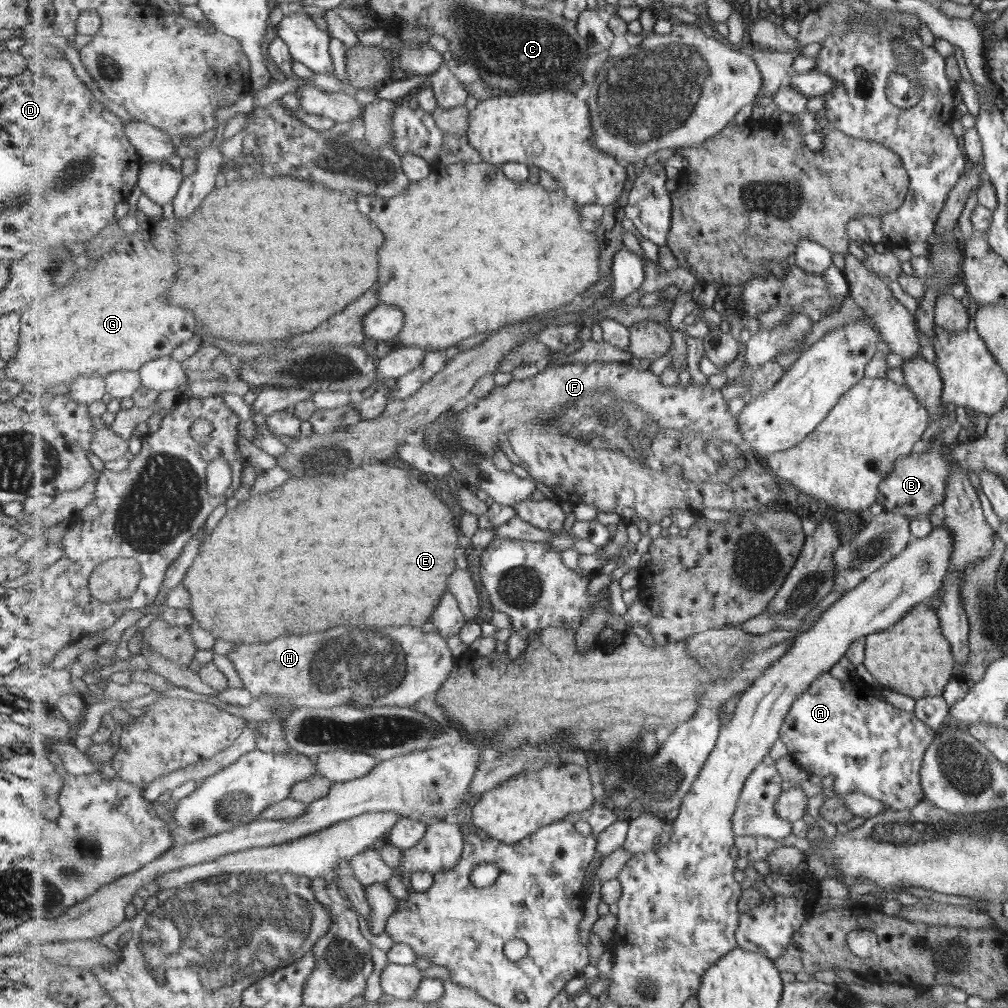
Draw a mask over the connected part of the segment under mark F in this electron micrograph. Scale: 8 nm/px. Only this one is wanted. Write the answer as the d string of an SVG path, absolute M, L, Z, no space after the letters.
M605 360L546 366L535 376L511 382L508 386L495 386L485 398L480 400L461 398L451 408L451 412L457 412L455 432L462 437L461 444L470 445L477 452L483 452L488 456L493 456L497 452L497 448L500 447L509 458L511 472L516 476L520 478L531 477L543 482L543 484L555 491L559 500L595 505L598 512L615 512L615 514L622 517L625 524L634 525L641 522L641 520L646 520L648 524L657 524L665 516L671 516L673 508L689 510L696 514L707 510L707 508L745 512L760 510L761 506L771 504L771 502L779 505L779 496L783 494L783 487L786 484L779 480L777 476L771 476L769 470L761 464L757 455L753 453L751 445L745 441L745 437L741 434L738 417L729 412L727 401L723 398L723 392L720 389L713 388L708 383L706 385L697 385L690 382L687 386L681 386L674 380L673 384L665 384L661 381L661 375L653 374L651 370L641 371L630 363Z

